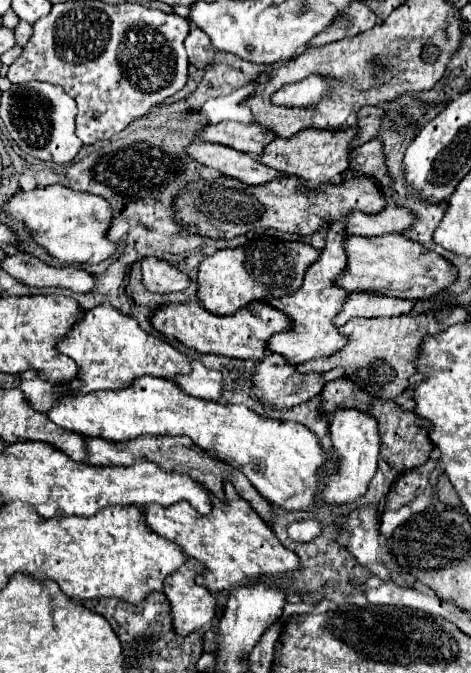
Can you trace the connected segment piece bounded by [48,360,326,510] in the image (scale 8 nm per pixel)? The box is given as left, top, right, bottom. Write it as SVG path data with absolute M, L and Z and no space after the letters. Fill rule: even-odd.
M190 360L190 366L190 374L174 376L180 388L172 380L156 376L140 376L122 390L100 390L90 394L76 392L70 384L62 384L60 400L48 410L48 418L64 430L116 442L132 440L132 436L142 434L188 436L204 452L238 468L274 506L284 510L314 508L316 474L326 462L326 454L318 446L316 436L302 424L262 418L244 404L214 402L222 396L222 374L208 370L200 360Z

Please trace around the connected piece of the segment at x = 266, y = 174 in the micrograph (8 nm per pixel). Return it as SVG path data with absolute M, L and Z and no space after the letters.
M194 142L186 146L186 154L204 164L210 166L222 174L228 174L244 184L256 186L256 184L264 184L268 180L280 178L284 174L274 172L272 168L256 162L252 156L244 154L244 152L234 152L228 146L222 144L212 144L212 142Z

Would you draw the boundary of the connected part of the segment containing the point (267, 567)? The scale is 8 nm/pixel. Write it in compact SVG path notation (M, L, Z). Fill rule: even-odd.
M224 482L224 496L226 500L218 500L210 492L210 514L200 514L188 502L180 502L170 508L148 504L144 506L144 518L152 532L178 544L188 556L194 556L206 566L206 572L196 576L196 584L208 588L212 594L248 580L256 580L260 576L298 570L298 556L280 544L264 520L254 512L254 508L236 494L230 482Z

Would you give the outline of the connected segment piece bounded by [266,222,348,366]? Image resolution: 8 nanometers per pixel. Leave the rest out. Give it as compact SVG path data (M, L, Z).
M342 222L328 224L326 246L320 252L320 258L312 266L308 266L300 290L296 294L282 296L282 298L268 296L266 300L266 304L274 306L276 310L284 312L290 318L292 330L272 334L266 346L270 352L280 354L288 364L296 366L314 358L326 358L344 346L344 338L332 326L332 318L336 316L336 312L340 312L340 304L344 304L344 296L348 296L348 292L344 292L342 288L336 288L334 284L334 278L340 274L340 270L344 270L344 262L346 262L344 240L346 240L346 232Z

